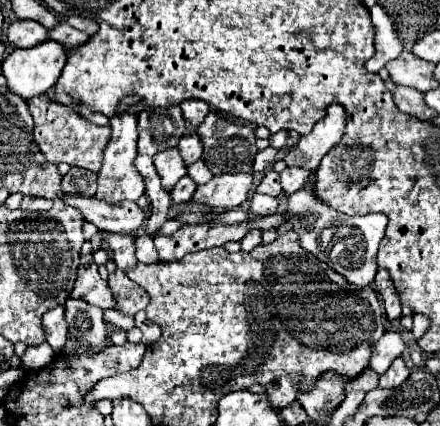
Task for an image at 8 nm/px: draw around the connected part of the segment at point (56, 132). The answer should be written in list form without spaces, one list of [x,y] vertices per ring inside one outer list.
[[[48,94],[30,98],[28,108],[36,122],[36,126],[34,126],[36,144],[40,146],[40,150],[48,162],[52,162],[52,164],[66,162],[70,166],[86,168],[94,173],[99,172],[102,166],[103,152],[110,139],[111,128],[109,126],[98,126],[84,120],[78,112],[66,110],[66,106],[58,106],[56,102],[50,102]]]

